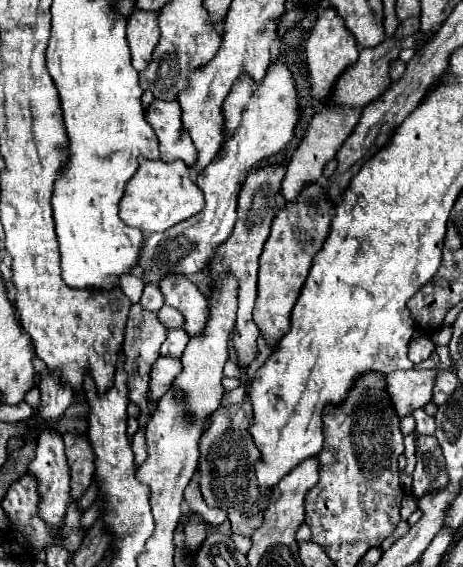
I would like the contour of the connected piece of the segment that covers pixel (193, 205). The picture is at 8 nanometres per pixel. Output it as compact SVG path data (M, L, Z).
M142 159L138 173L126 185L126 193L120 201L120 219L126 225L136 227L146 235L162 233L168 227L200 213L202 207L204 207L204 195L192 181L190 169L186 167L184 161L166 163L162 159L156 161Z

